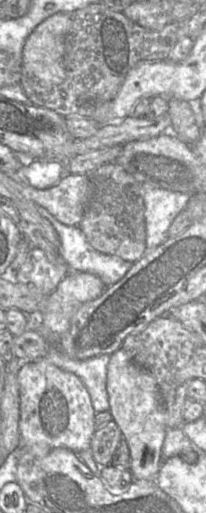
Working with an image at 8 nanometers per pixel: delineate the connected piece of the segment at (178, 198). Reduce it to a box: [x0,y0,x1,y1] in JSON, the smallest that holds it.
[142,183,190,252]

